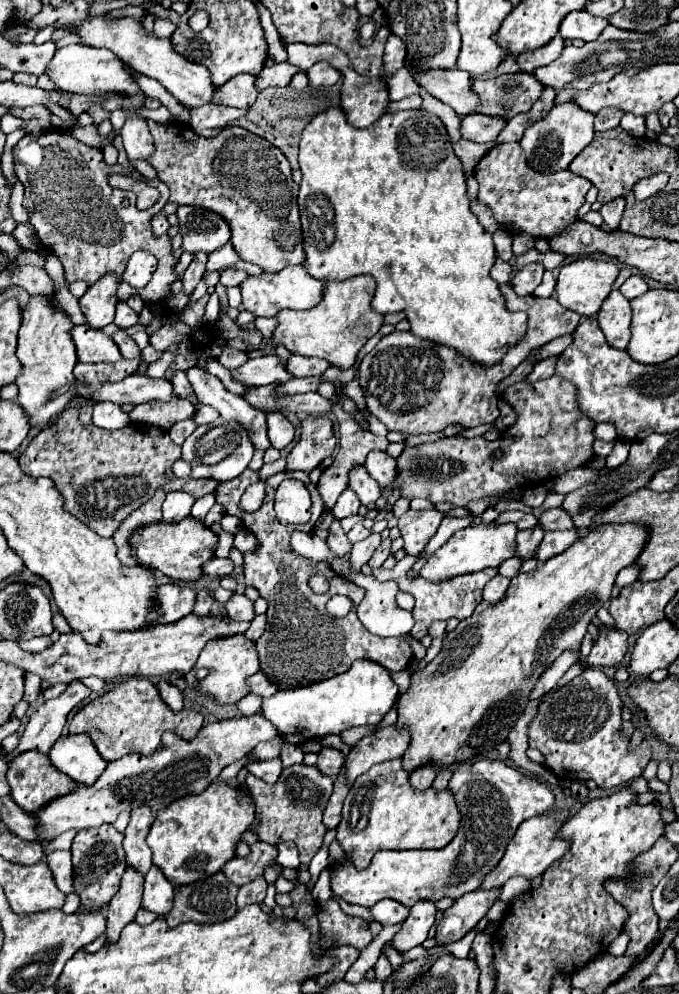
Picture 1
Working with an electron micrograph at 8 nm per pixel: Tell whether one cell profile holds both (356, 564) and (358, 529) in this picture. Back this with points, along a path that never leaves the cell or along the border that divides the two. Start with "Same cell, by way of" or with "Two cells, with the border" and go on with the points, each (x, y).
Two cells, with the border (353, 545), (359, 541), (366, 539), (372, 533)

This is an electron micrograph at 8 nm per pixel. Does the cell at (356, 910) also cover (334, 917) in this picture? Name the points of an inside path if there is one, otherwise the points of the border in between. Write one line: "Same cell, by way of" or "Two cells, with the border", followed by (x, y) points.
Two cells, with the border (333, 899), (337, 900), (343, 912), (346, 912), (346, 914), (348, 914), (349, 916), (359, 916), (359, 918), (362, 918), (368, 924)

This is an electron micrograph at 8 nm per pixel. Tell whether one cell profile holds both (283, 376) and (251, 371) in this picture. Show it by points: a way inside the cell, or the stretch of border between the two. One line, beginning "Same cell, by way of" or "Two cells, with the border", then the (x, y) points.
Same cell, by way of (267, 373)

